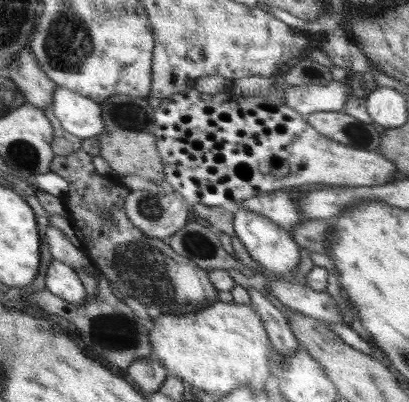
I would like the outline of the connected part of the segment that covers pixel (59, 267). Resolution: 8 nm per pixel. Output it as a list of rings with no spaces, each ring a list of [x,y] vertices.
[[[53,258],[46,273],[46,290],[71,304],[83,304],[86,299],[85,286],[78,274]]]

